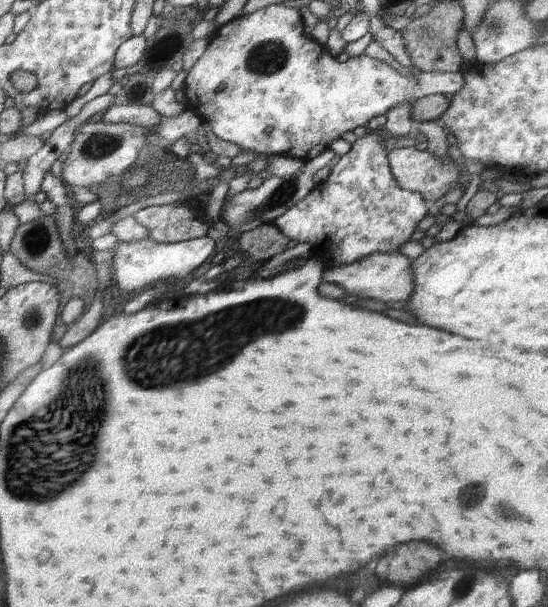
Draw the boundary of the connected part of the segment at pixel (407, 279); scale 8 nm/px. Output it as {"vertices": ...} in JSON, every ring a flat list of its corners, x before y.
{"vertices":[[400,252,380,253,367,255,356,263,334,267,324,262,322,282,337,283,346,293,360,294,362,297,371,297,384,302,404,301,409,298,413,288,412,260]]}

